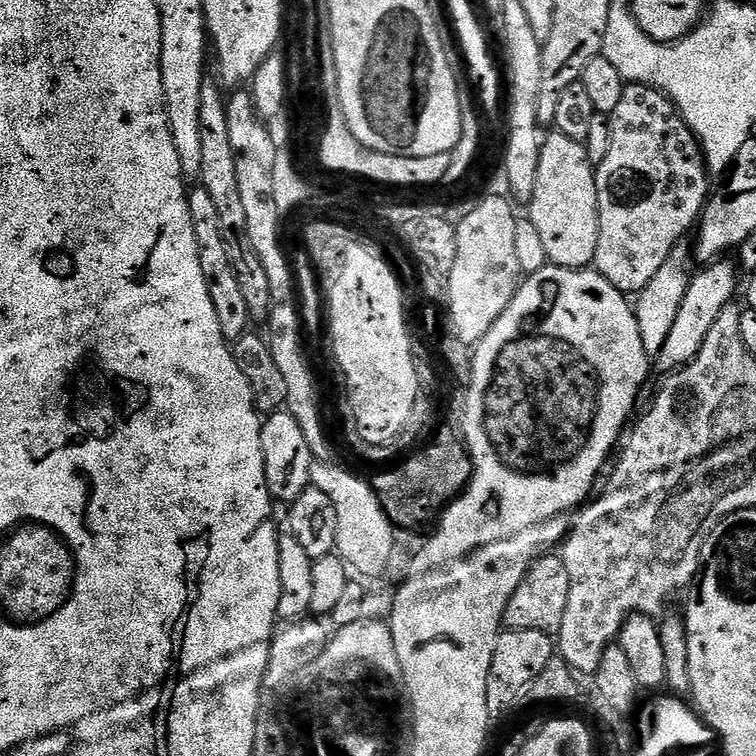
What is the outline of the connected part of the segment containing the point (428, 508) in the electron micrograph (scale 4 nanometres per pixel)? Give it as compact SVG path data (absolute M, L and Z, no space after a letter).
M446 426L436 436L436 440L424 450L416 453L404 464L394 470L378 475L371 479L370 485L379 500L389 521L397 529L418 528L430 521L432 523L441 515L441 512L452 503L467 487L475 472L472 457L468 453L467 445L459 436L457 429Z

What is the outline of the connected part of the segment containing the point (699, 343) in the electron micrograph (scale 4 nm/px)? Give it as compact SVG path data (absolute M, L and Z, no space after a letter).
M721 258L699 269L701 272L691 277L686 290L686 298L682 298L682 310L678 310L678 318L674 318L674 327L670 330L670 338L666 346L662 346L658 357L660 368L664 374L671 374L689 364L702 350L710 330L714 330L714 322L726 305L733 303L737 298L736 287L741 287L742 276L736 273L734 265L728 258Z

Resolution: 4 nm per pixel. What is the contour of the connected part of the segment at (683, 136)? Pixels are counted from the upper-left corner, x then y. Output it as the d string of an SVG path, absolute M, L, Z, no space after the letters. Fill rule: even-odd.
M628 84L624 89L622 98L618 101L618 107L610 113L610 120L612 120L612 133L608 136L608 149L605 150L604 157L598 160L595 165L596 189L598 190L598 250L596 251L594 268L595 271L602 274L602 278L606 278L606 282L610 282L610 286L614 286L619 292L639 294L648 285L650 278L654 278L654 274L658 274L658 270L662 270L662 262L666 262L666 258L670 258L673 250L683 241L680 239L691 228L693 231L697 227L704 206L710 199L710 187L708 188L710 173L704 162L704 153L700 151L700 143L696 140L696 135L685 122L679 110L672 105L671 98L656 88L651 88L645 84Z

